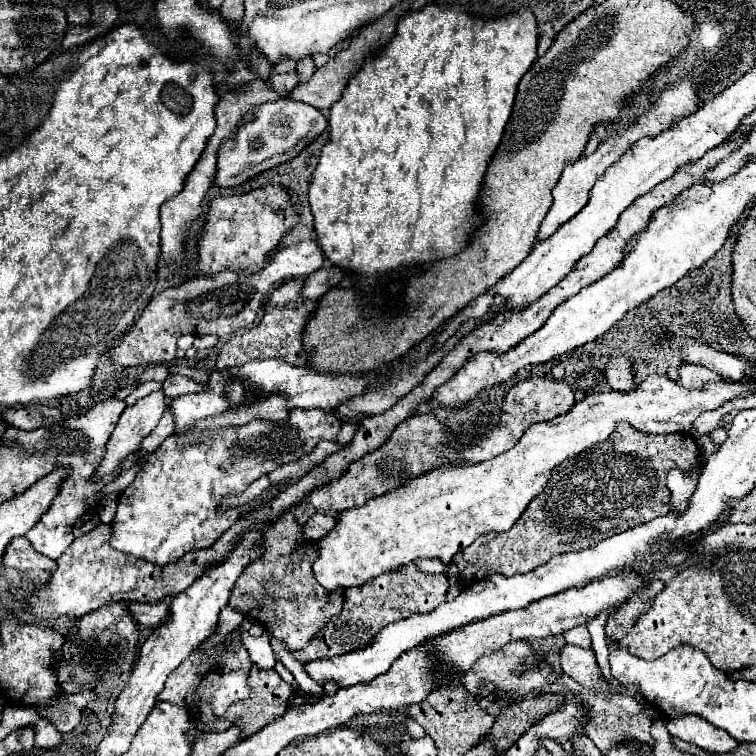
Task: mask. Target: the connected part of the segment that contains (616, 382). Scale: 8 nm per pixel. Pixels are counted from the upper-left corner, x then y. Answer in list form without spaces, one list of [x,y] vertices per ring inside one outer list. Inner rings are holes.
[[[626,355],[610,357],[608,365],[606,365],[606,379],[610,379],[610,381],[604,381],[606,387],[602,387],[602,389],[608,389],[608,383],[610,383],[610,389],[624,389],[624,391],[632,389],[636,383],[634,383],[630,357],[626,357]]]

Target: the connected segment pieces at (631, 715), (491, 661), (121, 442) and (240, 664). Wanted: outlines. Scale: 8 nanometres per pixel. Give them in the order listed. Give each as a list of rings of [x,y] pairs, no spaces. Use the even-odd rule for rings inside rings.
[[[560,675],[558,677],[558,683],[564,687],[566,693],[570,693],[570,699],[572,701],[578,701],[584,705],[586,709],[586,719],[582,723],[582,731],[600,747],[600,751],[606,755],[616,743],[622,743],[626,739],[638,739],[642,743],[648,743],[652,745],[654,739],[650,735],[650,725],[654,719],[660,717],[660,711],[656,711],[654,707],[648,707],[648,709],[642,709],[638,703],[632,701],[632,697],[626,697],[626,695],[612,695],[612,697],[606,697],[602,695],[600,689],[592,687],[592,689],[586,689],[584,685],[576,683],[572,677],[568,675]]]
[[[514,641],[514,643],[508,643],[506,647],[502,647],[502,651],[490,651],[490,655],[482,655],[482,659],[478,659],[478,663],[462,677],[462,683],[464,687],[476,695],[478,693],[478,687],[484,685],[486,681],[492,681],[496,683],[498,687],[502,687],[502,693],[498,693],[498,697],[508,697],[508,695],[518,695],[518,693],[526,693],[534,687],[540,687],[544,683],[548,683],[548,679],[554,677],[554,671],[550,667],[546,667],[546,663],[536,663],[532,667],[526,669],[526,673],[522,673],[520,677],[514,673],[514,669],[518,665],[524,663],[524,657],[532,651],[532,647],[526,643],[526,641]]]
[[[150,393],[142,399],[138,399],[134,405],[128,405],[108,441],[106,457],[102,459],[102,465],[98,469],[98,475],[108,475],[118,471],[118,465],[124,457],[138,451],[142,439],[158,425],[162,413],[164,413],[164,393]]]
[[[230,633],[232,643],[226,647],[224,643],[216,647],[204,647],[198,645],[186,661],[168,677],[166,687],[160,691],[158,701],[168,701],[168,703],[178,703],[180,707],[186,707],[186,711],[194,717],[198,703],[206,701],[212,705],[214,715],[224,715],[226,709],[240,699],[250,697],[250,687],[248,687],[248,673],[252,669],[252,661],[248,657],[246,647],[242,645],[240,637]]]

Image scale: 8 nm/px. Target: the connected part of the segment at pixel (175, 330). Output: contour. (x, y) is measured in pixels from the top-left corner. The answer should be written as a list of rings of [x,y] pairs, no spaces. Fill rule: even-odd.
[[[302,241],[296,245],[288,245],[276,251],[274,261],[268,263],[260,273],[254,275],[234,275],[232,271],[224,271],[220,275],[214,275],[214,279],[206,277],[192,277],[190,281],[184,281],[178,287],[166,289],[160,295],[152,297],[152,301],[144,307],[142,315],[134,321],[130,331],[122,337],[122,341],[104,351],[112,363],[120,363],[124,367],[134,365],[148,365],[148,363],[170,363],[176,355],[176,339],[184,333],[192,333],[196,337],[200,335],[218,335],[226,337],[236,331],[250,329],[260,309],[264,307],[268,289],[272,289],[282,279],[292,279],[300,275],[312,275],[318,271],[326,257],[316,241]]]

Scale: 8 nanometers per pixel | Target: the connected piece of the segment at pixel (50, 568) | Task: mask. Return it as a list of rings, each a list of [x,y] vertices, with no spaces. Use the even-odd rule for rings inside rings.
[[[16,537],[4,555],[4,565],[14,569],[44,569],[48,573],[54,573],[56,561],[46,559],[44,555],[30,549],[30,543],[26,537]]]

